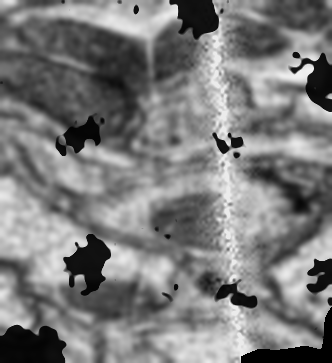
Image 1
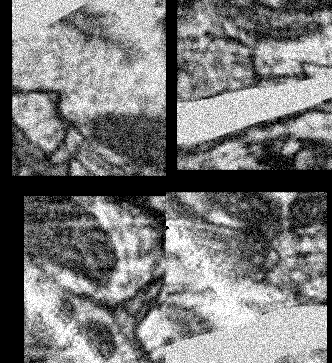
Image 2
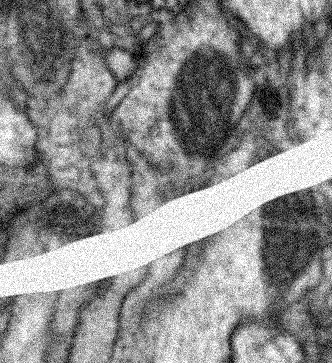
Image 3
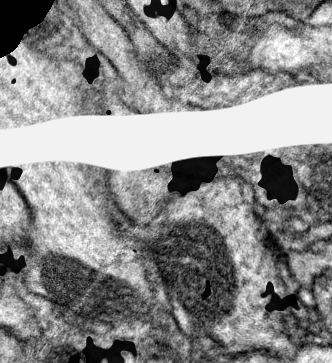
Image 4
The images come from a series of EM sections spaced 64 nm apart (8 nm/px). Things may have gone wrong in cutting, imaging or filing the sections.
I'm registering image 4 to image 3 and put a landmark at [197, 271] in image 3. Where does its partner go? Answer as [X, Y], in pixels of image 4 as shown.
[89, 201]

